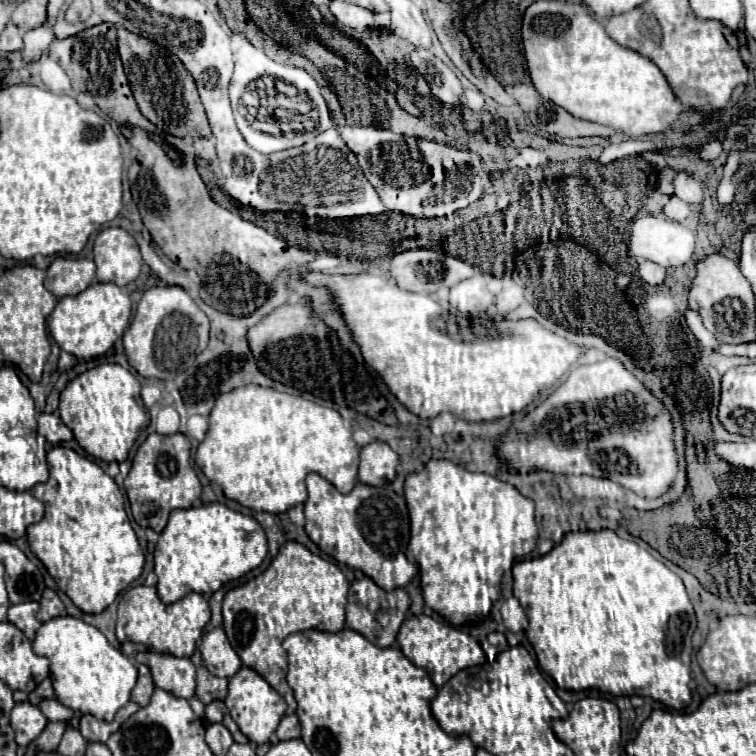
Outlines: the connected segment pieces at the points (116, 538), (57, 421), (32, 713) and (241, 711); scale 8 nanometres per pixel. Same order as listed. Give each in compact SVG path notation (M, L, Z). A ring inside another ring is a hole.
M53 447L47 453L49 479L33 487L33 495L45 503L45 517L41 523L27 527L27 540L33 555L45 565L49 575L57 581L59 589L83 611L101 613L115 597L127 589L143 571L143 551L137 543L135 531L125 513L125 501L117 483L93 461L77 455L67 447Z
M41 413L37 433L41 437L45 437L49 443L63 443L63 441L73 439L71 429L65 427L65 423L61 421L61 417L57 413Z
M29 701L17 703L11 711L11 727L15 731L15 741L21 747L27 747L35 737L39 737L45 725L45 715L39 711L39 707L31 705Z
M241 667L229 679L229 693L227 693L225 705L227 705L233 721L239 725L241 733L251 743L257 743L257 745L263 745L269 741L269 737L275 733L275 729L277 729L281 717L285 715L285 709L287 709L287 703L279 697L279 693L273 691L269 687L269 683L249 667Z

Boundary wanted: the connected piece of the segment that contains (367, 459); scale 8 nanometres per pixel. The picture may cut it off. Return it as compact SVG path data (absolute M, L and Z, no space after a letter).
M373 441L361 449L359 481L371 487L383 487L395 479L399 457L387 443Z

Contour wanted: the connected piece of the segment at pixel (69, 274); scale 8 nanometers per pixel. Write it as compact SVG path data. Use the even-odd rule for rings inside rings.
M57 257L49 269L45 287L57 299L75 297L95 281L95 263L91 259L65 259Z

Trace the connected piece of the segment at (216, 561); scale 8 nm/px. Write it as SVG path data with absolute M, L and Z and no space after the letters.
M221 503L171 511L169 523L161 531L155 549L159 599L165 605L171 605L189 593L211 595L219 591L225 583L235 581L249 573L251 569L259 567L265 555L267 555L265 531L251 515L237 513Z

